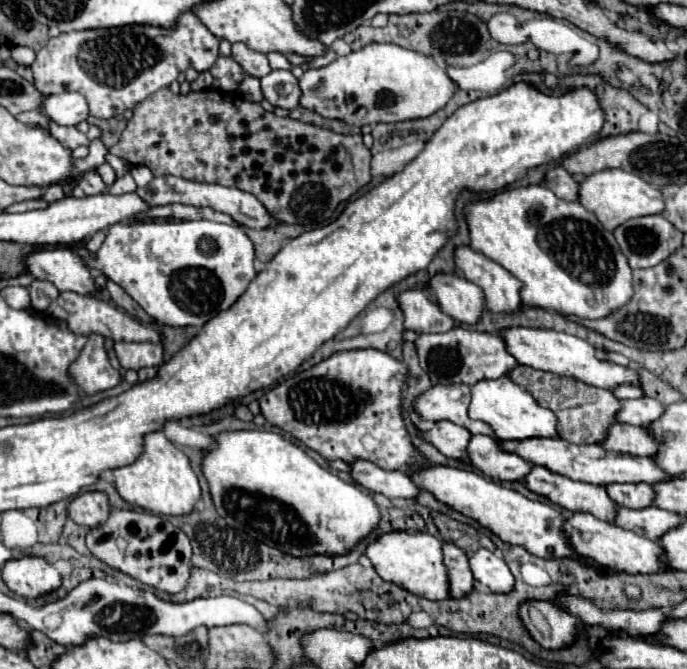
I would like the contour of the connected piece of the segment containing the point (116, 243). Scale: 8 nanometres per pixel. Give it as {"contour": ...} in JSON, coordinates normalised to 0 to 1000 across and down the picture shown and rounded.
{"contour":[[[234,329],[182,335],[170,332],[156,341],[150,368],[130,389],[132,401],[147,404],[173,425],[226,481],[246,487],[284,487],[295,490],[310,472],[330,463],[371,416],[368,365],[351,338],[319,335],[307,329]]]}

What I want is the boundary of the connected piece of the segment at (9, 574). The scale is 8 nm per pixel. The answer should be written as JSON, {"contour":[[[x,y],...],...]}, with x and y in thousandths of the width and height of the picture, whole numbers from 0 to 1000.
{"contour":[[[33,828],[1,849],[4,870],[33,894],[57,894],[89,876],[89,858],[60,831]]]}

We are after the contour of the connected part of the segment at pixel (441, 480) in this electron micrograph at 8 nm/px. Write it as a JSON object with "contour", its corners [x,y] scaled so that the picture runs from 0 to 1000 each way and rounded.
{"contour":[[[619,697],[595,709],[595,714],[607,723],[610,732],[624,735],[633,741],[633,747],[656,756],[659,762],[671,765],[680,774],[694,777],[703,789],[715,792],[723,798],[732,810],[738,813],[753,813],[767,819],[773,828],[785,834],[820,834],[820,831],[837,831],[843,828],[834,825],[834,819],[825,813],[817,783],[820,771],[814,762],[808,762],[796,750],[785,747],[770,747],[758,741],[750,732],[738,732],[721,717],[712,717],[694,706],[686,703],[671,703],[671,700],[656,700],[656,697]]]}

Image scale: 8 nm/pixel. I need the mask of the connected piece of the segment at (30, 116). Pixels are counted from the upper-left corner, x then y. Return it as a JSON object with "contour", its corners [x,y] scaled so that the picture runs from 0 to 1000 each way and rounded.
{"contour":[[[31,167],[22,176],[28,182],[48,182],[48,185],[57,185],[63,191],[68,191],[68,182],[71,182],[71,176],[66,170],[60,170],[60,167]]]}

